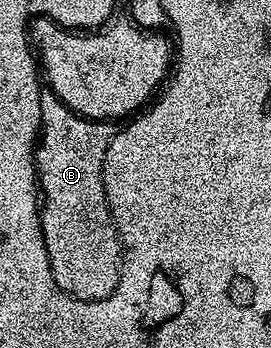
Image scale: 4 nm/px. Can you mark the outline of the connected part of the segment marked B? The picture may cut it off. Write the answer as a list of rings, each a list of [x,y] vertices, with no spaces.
[[[45,88],[41,92],[41,132],[37,139],[35,147],[35,181],[39,187],[39,217],[41,219],[41,238],[45,242],[45,247],[49,253],[49,263],[51,264],[51,272],[55,284],[59,284],[59,288],[63,288],[65,294],[69,294],[72,298],[77,298],[81,302],[94,302],[95,300],[103,300],[107,296],[111,296],[115,292],[115,288],[121,279],[121,241],[117,235],[117,229],[113,223],[113,217],[109,211],[109,202],[105,198],[105,185],[103,184],[103,164],[107,156],[107,148],[111,144],[111,140],[115,140],[118,123],[113,120],[98,120],[95,118],[83,118],[71,108],[67,108],[67,104],[63,104],[63,100],[58,94],[54,94],[52,90]]]

